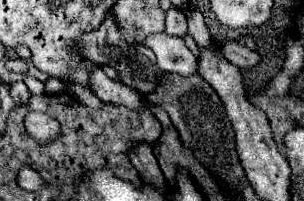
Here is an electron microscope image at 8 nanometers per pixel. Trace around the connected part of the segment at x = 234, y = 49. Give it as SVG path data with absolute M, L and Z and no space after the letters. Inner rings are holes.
M227 43L227 45L223 45L221 51L229 63L233 63L241 69L245 69L245 67L249 69L249 67L255 67L259 63L259 55L247 47L243 47L241 43Z

